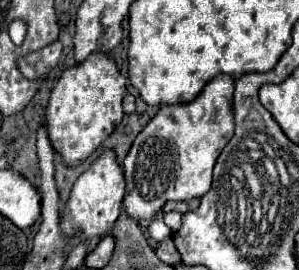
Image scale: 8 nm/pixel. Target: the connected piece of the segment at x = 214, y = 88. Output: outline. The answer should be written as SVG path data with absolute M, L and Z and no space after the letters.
M215 76L207 88L187 106L161 106L139 132L123 160L127 182L125 212L135 220L153 220L165 202L201 198L211 188L217 156L233 136L233 88L231 76Z

